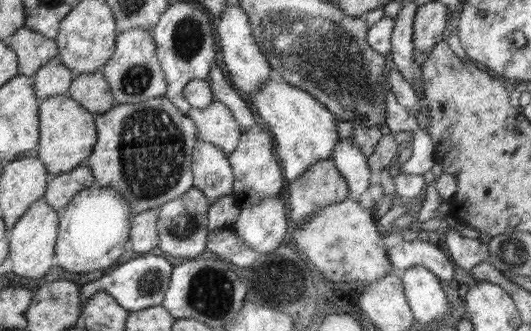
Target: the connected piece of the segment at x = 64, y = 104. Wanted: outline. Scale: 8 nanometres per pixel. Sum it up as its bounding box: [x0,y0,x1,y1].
[37,95,98,175]

